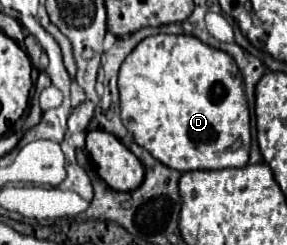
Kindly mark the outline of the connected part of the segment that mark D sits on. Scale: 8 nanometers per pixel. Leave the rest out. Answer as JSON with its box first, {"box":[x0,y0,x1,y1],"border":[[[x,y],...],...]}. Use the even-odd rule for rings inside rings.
{"box":[119,35,251,171],"border":[[[155,35],[143,39],[123,61],[119,71],[121,119],[131,131],[135,143],[145,147],[163,165],[185,171],[213,171],[227,167],[245,167],[249,161],[251,125],[249,107],[243,89],[243,77],[235,61],[193,35]]]}

